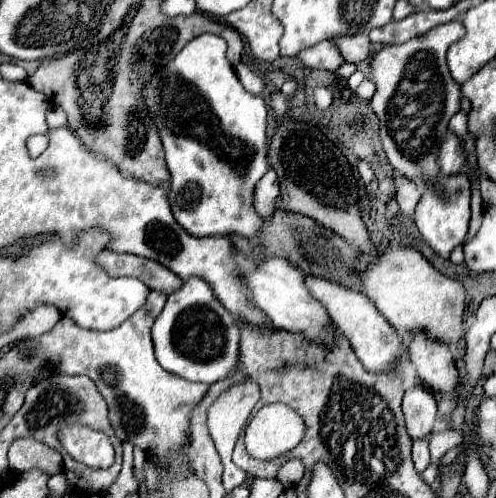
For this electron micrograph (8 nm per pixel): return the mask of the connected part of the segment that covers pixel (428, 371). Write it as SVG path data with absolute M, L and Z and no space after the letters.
M416 333L408 349L410 349L410 361L414 363L418 377L426 387L444 395L456 389L460 373L456 369L448 345L440 341L430 341L424 333Z

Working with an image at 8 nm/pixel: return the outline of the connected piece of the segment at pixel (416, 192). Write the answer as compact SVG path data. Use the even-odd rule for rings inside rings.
M396 173L394 185L396 185L396 201L398 201L400 209L402 209L402 213L412 217L414 215L414 207L416 207L420 195L422 195L418 183L408 179L408 177L404 177L404 175L400 175L400 173Z

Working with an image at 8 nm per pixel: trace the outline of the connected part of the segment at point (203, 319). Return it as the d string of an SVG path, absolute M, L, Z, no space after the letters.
M192 277L182 289L168 297L162 313L152 325L152 341L158 363L188 381L216 383L234 377L240 371L240 331L236 331L232 315L214 297L206 281Z

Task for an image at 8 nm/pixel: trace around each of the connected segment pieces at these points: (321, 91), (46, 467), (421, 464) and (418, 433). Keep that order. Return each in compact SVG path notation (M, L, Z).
M316 87L314 89L314 101L316 101L318 109L330 107L330 103L332 103L332 91L326 89L326 87Z
M18 439L12 443L8 451L10 459L10 471L16 473L16 463L20 465L20 473L32 469L40 469L42 473L48 473L50 477L63 470L62 455L45 444L38 443L34 439Z
M426 439L414 441L412 459L414 459L414 465L416 465L416 471L418 471L418 473L422 473L422 471L428 467L428 463L430 463L430 453L428 453L428 441L426 441Z
M414 387L404 393L402 411L406 415L406 429L412 439L428 437L436 421L436 399L424 387Z

